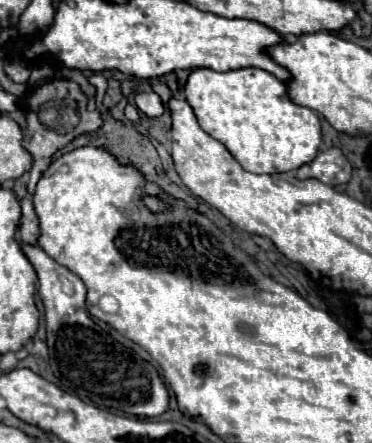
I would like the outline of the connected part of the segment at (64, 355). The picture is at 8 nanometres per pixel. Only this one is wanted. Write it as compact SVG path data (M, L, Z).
M22 242L20 246L38 274L38 294L46 310L50 368L54 376L60 378L62 386L72 390L80 400L92 400L98 408L114 414L152 418L166 412L168 390L156 368L94 324L86 310L84 282L66 266L60 266L56 260L52 260L42 248Z

